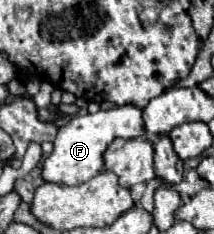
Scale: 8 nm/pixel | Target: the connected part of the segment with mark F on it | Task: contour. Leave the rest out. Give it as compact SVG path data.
M135 104L115 106L111 110L99 110L95 114L83 114L73 118L69 124L59 128L59 134L53 142L53 152L43 162L43 178L55 184L79 186L85 180L91 180L103 170L103 154L105 148L115 138L139 138L145 136L145 124L141 120L141 108Z

